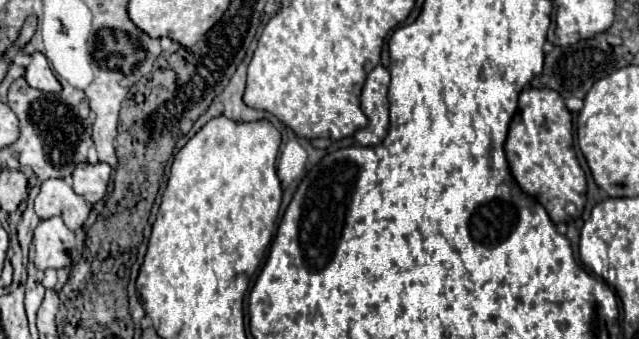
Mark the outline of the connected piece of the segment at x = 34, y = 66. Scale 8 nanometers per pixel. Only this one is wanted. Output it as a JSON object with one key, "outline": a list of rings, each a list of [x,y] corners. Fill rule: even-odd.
{"outline":[[[35,52],[31,56],[31,64],[25,70],[25,80],[31,88],[43,90],[43,92],[59,92],[61,84],[59,80],[53,76],[47,58],[41,52]]]}

